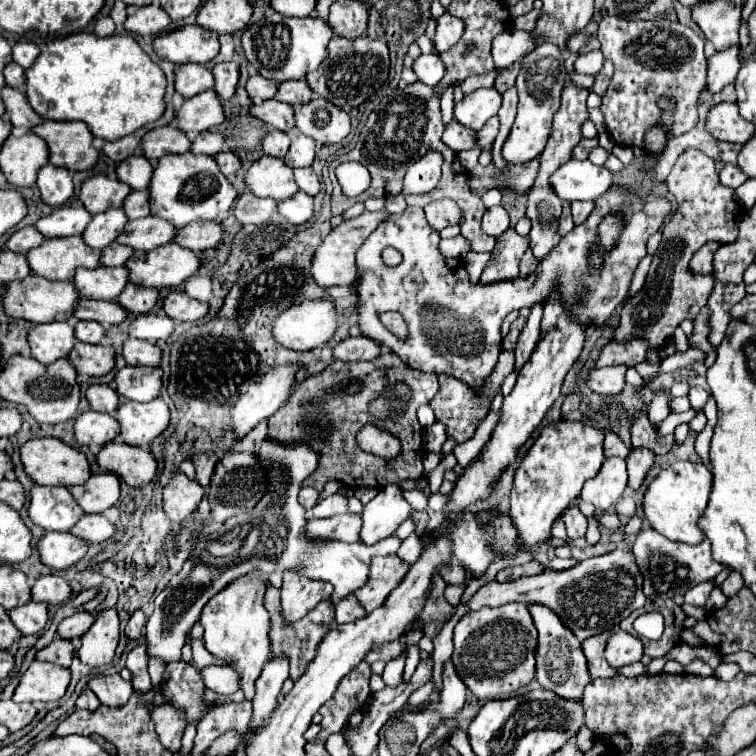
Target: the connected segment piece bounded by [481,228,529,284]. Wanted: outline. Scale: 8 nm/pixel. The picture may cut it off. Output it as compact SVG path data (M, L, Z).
M507 228L497 238L493 258L487 264L487 268L481 276L481 282L491 284L491 282L511 280L511 278L519 276L519 260L527 248L529 248L529 238L519 236L513 228Z

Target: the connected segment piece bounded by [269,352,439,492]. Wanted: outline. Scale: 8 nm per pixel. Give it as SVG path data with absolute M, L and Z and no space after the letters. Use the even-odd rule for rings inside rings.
M383 352L375 360L369 362L333 362L321 374L305 378L289 396L289 400L279 408L277 414L269 418L269 436L273 440L311 440L311 446L321 454L319 468L313 476L309 476L303 486L313 486L319 492L323 490L329 478L337 478L349 488L369 486L379 488L387 484L397 484L407 478L419 478L423 474L423 426L417 422L417 408L421 404L429 404L431 398L437 394L439 382L437 374L425 374L405 366L393 352ZM403 382L409 386L411 396L405 404L405 414L399 414L395 408L395 418L373 418L369 416L369 406L373 400L385 394L389 384ZM367 422L379 424L385 430L393 432L401 444L403 454L391 462L375 458L363 452L357 446L355 434Z

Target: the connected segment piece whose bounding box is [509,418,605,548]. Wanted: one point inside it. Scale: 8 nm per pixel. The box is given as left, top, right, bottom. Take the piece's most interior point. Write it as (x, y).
(551, 475)

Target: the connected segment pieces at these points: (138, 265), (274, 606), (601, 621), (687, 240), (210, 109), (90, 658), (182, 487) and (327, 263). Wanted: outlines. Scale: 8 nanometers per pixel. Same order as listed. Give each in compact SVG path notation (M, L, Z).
M169 242L151 252L135 252L125 268L133 284L173 288L183 284L199 268L199 258L185 248L177 248L175 242Z
M267 582L267 592L265 592L265 598L263 598L263 604L265 604L267 612L271 614L269 640L271 640L273 652L287 652L289 654L289 660L291 660L291 678L297 680L303 674L303 670L307 668L307 664L311 662L311 658L315 656L315 648L319 646L319 642L323 640L325 632L329 630L329 626L333 622L333 604L331 604L331 600L321 602L303 620L295 622L293 628L285 628L283 626L283 618L281 618L281 612L279 612L279 590L273 588L269 582Z
M613 550L603 556L595 556L589 560L579 562L569 570L545 570L537 576L519 578L515 582L489 582L481 586L467 602L469 610L479 610L483 606L503 606L507 602L523 602L525 606L539 602L547 604L559 612L563 624L579 638L585 640L599 632L611 630L619 626L621 620L629 616L629 612L643 608L645 594L643 594L643 578L639 568L635 568L635 560L631 560L629 550Z
M695 148L685 150L677 158L677 164L667 177L667 190L675 198L677 208L671 216L671 222L667 218L661 228L661 246L653 254L653 262L641 292L623 302L621 320L613 334L613 340L617 342L631 338L647 340L649 364L657 364L661 360L659 350L673 338L679 322L685 318L693 320L707 304L707 296L711 294L713 280L697 278L697 274L689 270L691 256L711 240L721 244L735 242L737 224L745 214L745 208L735 200L733 190L721 186L713 160Z
M207 90L187 98L177 110L175 118L179 130L183 130L185 134L199 134L211 130L213 126L219 126L225 120L225 114L221 100L215 96L213 90Z
M107 608L95 614L93 626L81 636L81 648L77 656L83 664L105 666L115 658L119 642L119 616L115 608Z
M175 470L169 484L163 488L163 510L169 516L171 522L181 524L187 516L191 516L191 512L197 508L197 502L203 498L203 488L199 486L197 480L187 478L181 470Z
M385 210L363 212L353 220L341 222L335 230L327 234L327 238L319 244L319 248L311 258L311 274L319 288L325 290L331 286L351 286L355 282L355 252L363 244L363 240L379 226L379 222L383 222L383 218L387 218Z

